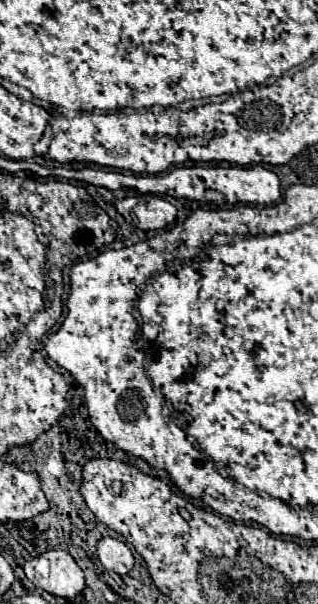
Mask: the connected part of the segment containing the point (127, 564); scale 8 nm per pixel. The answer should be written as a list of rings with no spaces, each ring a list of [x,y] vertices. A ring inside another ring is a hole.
[[[103,537],[97,543],[97,553],[99,553],[99,561],[103,563],[105,569],[119,573],[121,577],[131,573],[135,567],[135,559],[133,553],[129,551],[129,547],[113,537]]]

